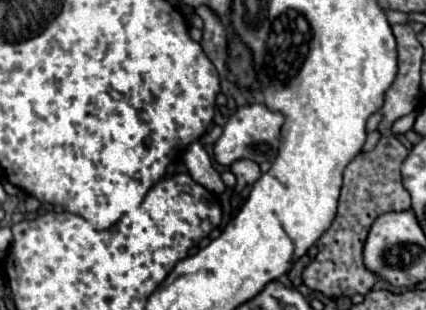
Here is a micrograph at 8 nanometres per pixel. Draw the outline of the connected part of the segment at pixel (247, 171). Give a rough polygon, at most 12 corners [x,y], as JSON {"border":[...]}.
{"border":[[237,160],[229,170],[237,184],[251,186],[261,176],[253,160]]}

